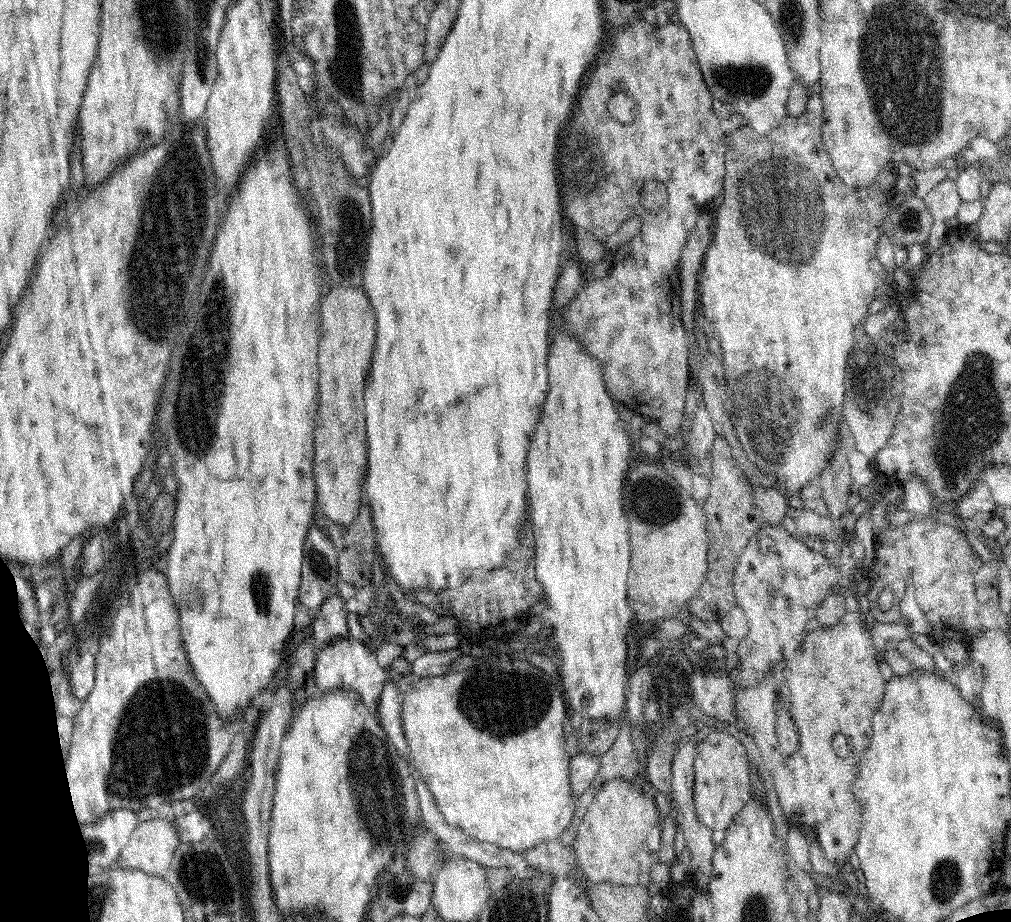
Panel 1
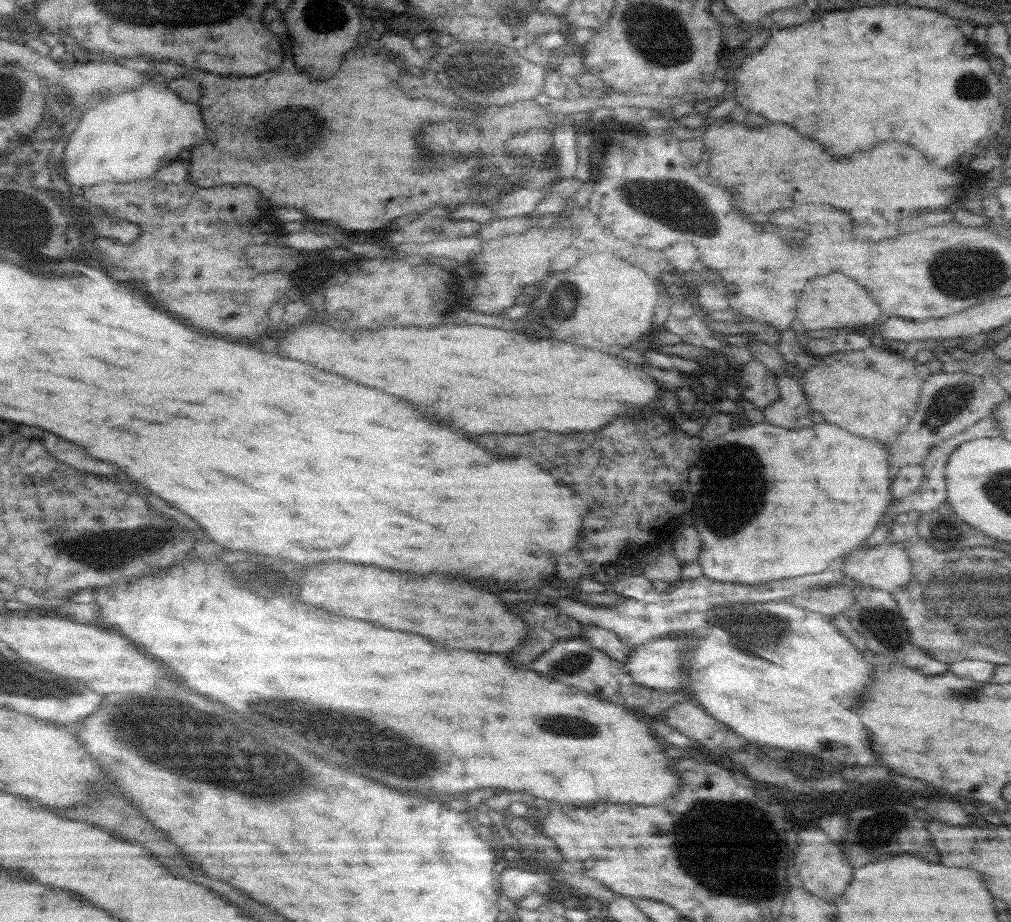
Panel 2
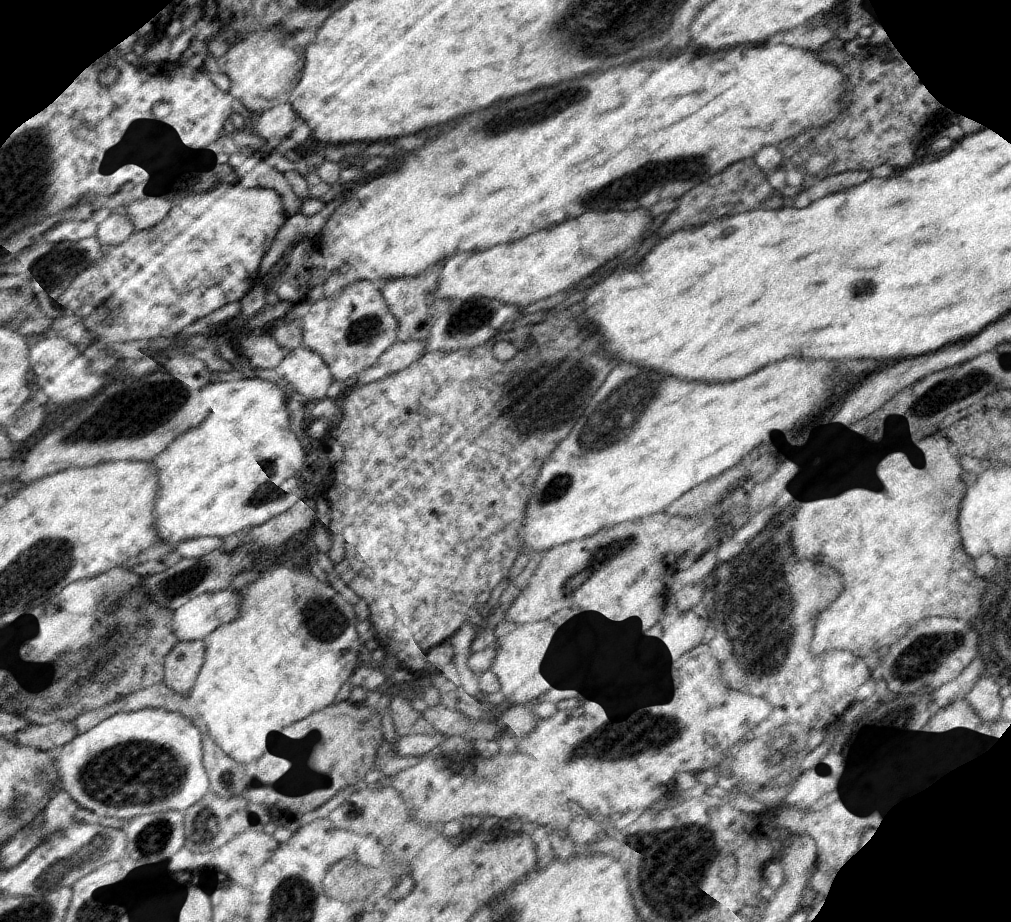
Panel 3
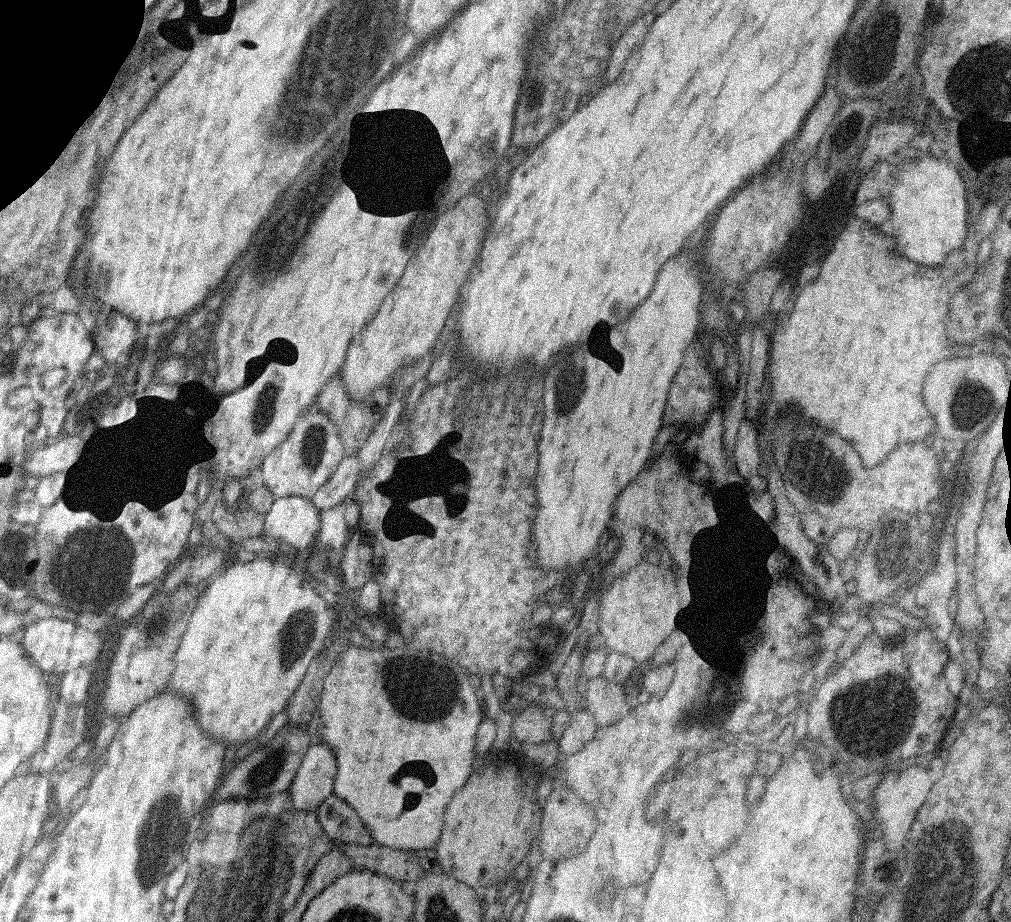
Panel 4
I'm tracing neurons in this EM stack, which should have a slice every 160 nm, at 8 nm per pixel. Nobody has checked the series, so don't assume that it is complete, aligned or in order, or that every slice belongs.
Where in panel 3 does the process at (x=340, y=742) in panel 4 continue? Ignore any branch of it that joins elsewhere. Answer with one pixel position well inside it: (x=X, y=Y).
(x=284, y=658)

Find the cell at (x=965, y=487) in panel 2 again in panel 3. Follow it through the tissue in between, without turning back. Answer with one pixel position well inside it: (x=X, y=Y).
(x=147, y=761)

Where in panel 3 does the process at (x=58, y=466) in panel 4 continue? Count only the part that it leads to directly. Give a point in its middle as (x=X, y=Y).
(x=144, y=214)

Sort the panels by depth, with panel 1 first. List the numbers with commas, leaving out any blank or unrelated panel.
1, 2, 4, 3

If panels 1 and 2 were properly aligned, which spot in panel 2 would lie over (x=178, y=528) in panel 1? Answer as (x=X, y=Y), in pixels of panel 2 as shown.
(x=526, y=802)

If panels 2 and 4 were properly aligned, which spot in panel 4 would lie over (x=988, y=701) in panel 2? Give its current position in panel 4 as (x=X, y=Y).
(x=139, y=875)

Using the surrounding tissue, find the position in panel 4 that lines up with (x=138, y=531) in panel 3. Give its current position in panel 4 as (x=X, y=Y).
(x=230, y=725)

